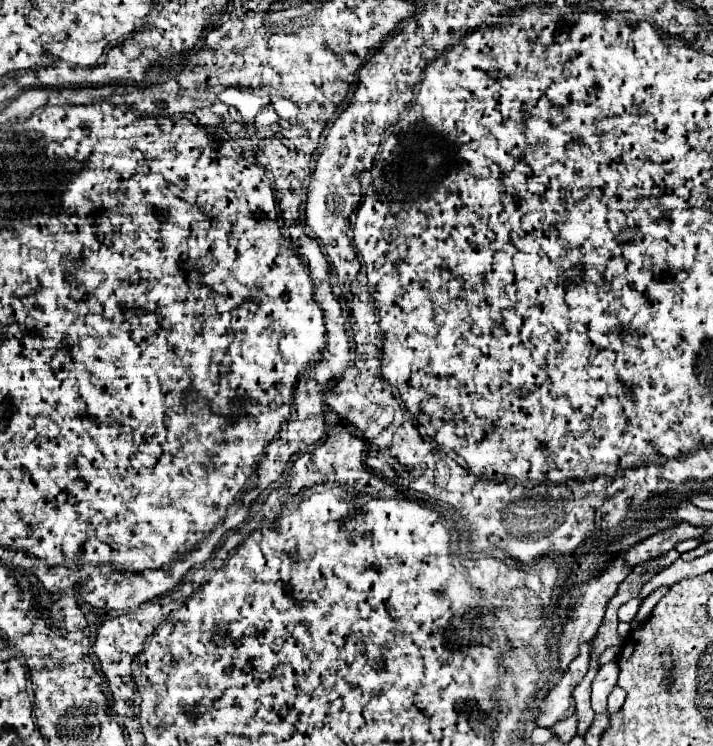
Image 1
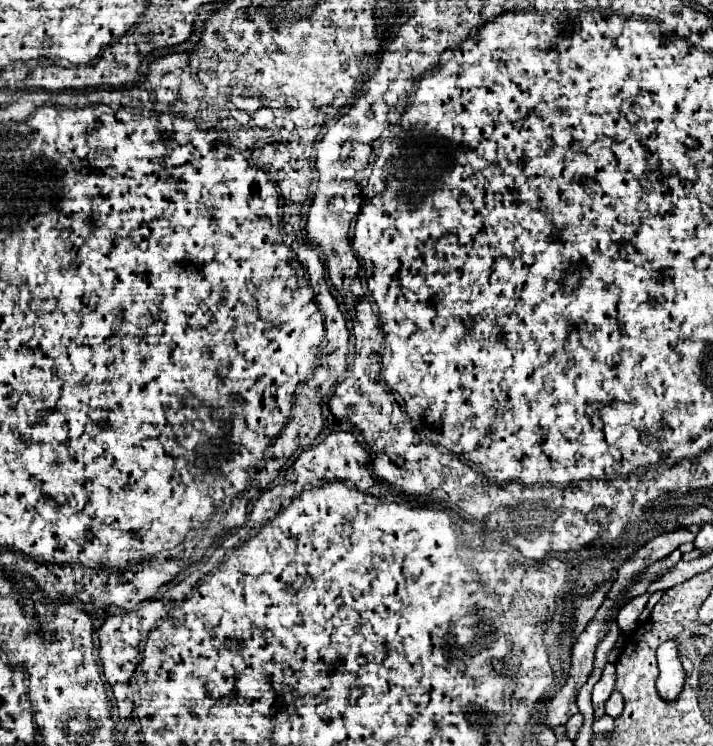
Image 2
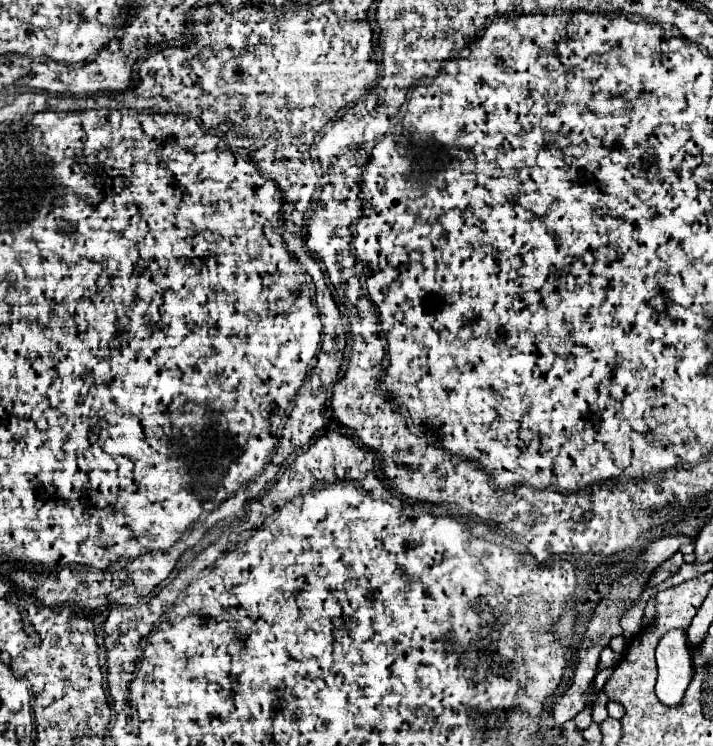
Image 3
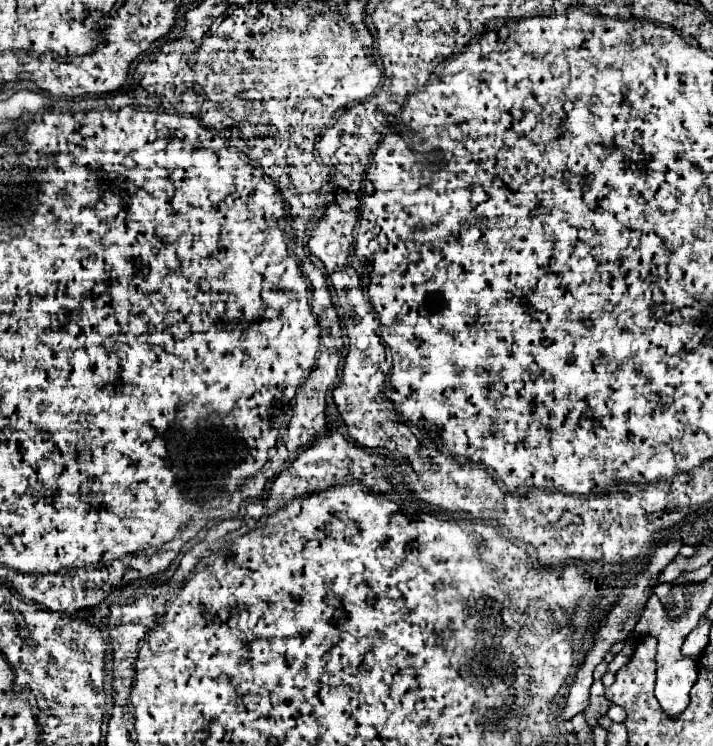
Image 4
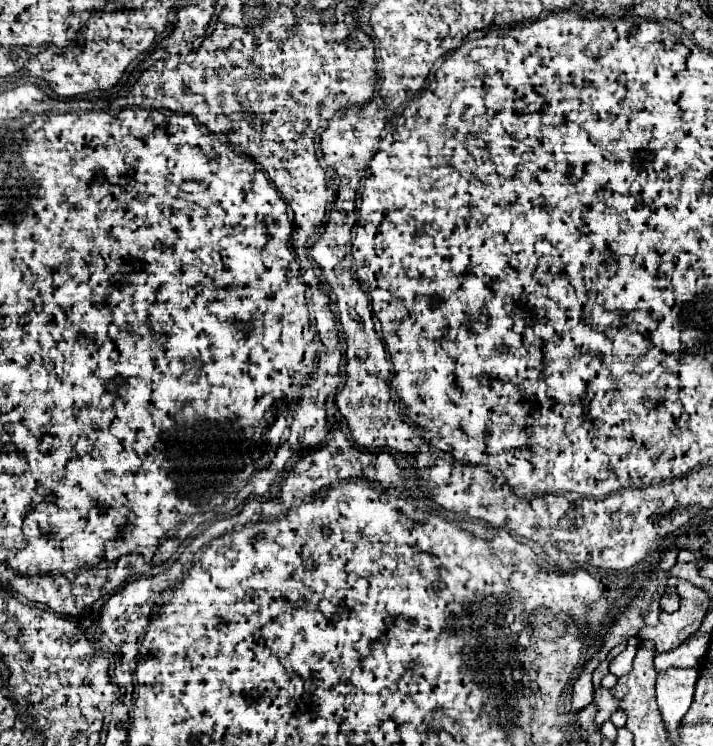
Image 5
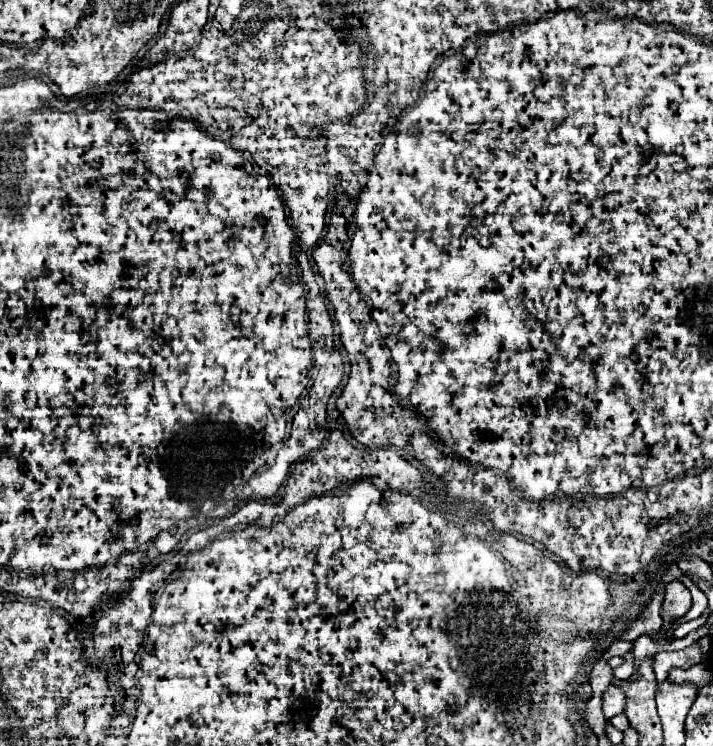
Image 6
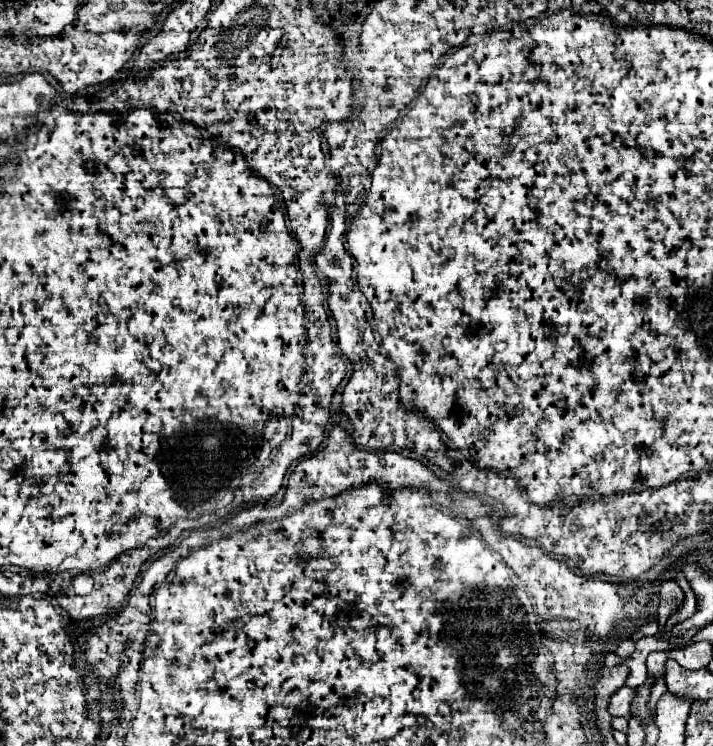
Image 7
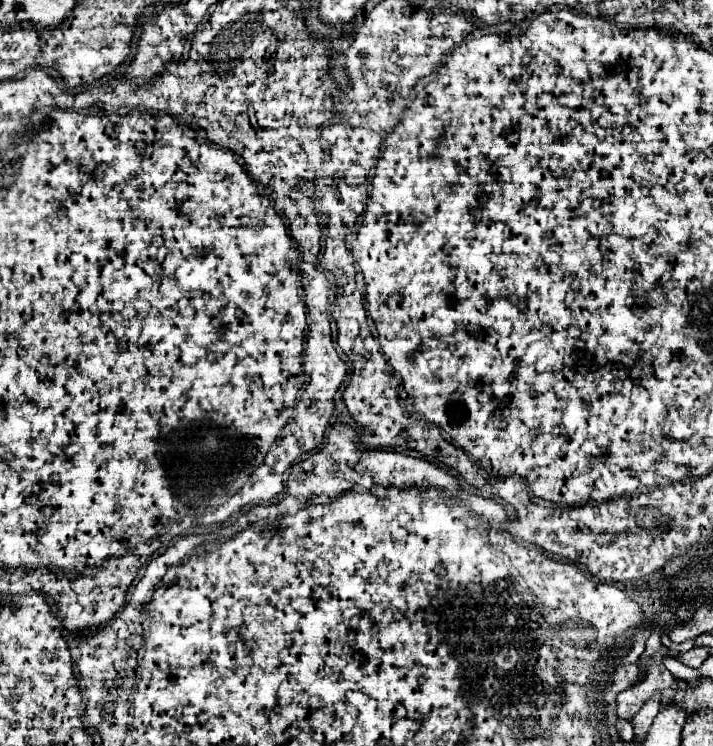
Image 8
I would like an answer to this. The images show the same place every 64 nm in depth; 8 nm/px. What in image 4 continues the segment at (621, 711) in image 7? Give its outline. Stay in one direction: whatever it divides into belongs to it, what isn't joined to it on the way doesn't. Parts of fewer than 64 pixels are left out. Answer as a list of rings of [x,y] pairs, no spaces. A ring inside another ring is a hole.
[[[594,680],[592,684],[592,702],[588,704],[588,708],[584,710],[584,716],[586,716],[586,722],[590,726],[598,726],[598,716],[600,714],[606,714],[606,710],[610,708],[610,702],[606,700],[604,696],[604,686],[602,686],[602,680]]]

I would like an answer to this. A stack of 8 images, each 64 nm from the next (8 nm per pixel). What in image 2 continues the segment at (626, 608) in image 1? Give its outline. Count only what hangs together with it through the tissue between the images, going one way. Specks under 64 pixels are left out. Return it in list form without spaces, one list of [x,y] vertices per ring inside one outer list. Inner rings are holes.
[[[642,594],[642,596],[632,598],[630,602],[624,604],[624,608],[622,608],[622,610],[618,612],[618,616],[616,616],[618,626],[620,626],[622,630],[628,630],[628,632],[630,632],[630,630],[636,628],[636,624],[638,624],[638,616],[640,616],[640,612],[642,612],[644,606],[646,606],[648,596],[650,596],[650,594]]]

